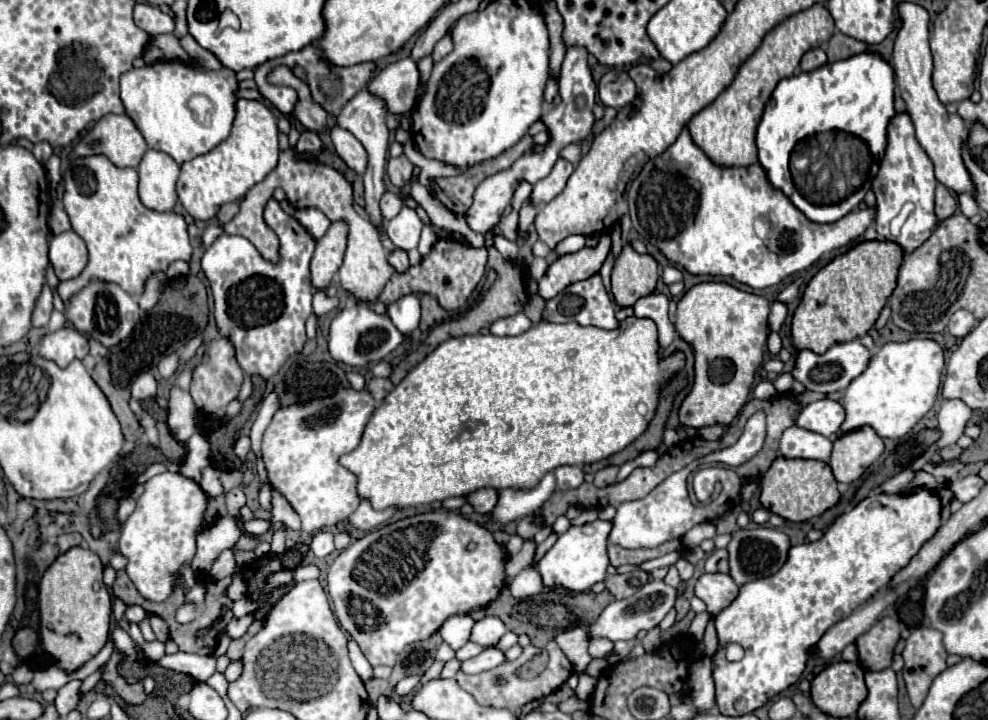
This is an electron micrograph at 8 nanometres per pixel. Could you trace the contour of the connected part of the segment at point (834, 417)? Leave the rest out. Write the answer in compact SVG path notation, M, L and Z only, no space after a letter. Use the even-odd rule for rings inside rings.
M822 398L816 402L810 402L802 408L802 412L796 418L796 426L818 432L822 436L840 434L840 426L844 422L844 406L836 400Z

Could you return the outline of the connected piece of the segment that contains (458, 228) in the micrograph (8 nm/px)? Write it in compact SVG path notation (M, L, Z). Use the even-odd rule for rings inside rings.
M416 178L412 180L410 196L428 212L428 216L430 216L430 220L432 220L432 224L434 224L436 228L448 230L448 232L460 232L460 234L466 236L466 240L472 242L476 248L484 246L484 236L472 232L472 230L468 228L464 216L450 212L450 210L432 194L432 188L422 186Z

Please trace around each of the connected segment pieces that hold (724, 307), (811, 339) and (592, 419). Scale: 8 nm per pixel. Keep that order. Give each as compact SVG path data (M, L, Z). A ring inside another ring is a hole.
M700 282L678 300L676 332L694 346L696 378L692 392L680 406L680 424L730 426L748 400L756 370L764 358L770 302L764 296L742 292L726 282Z
M864 240L846 250L844 254L838 254L832 262L828 262L806 286L800 306L794 312L792 318L792 342L798 350L808 348L816 354L822 354L828 350L832 344L838 342L848 342L862 338L876 322L880 310L884 308L886 300L890 298L892 290L896 288L896 278L898 278L898 268L904 260L904 250L896 242L888 240Z
M628 316L620 322L616 330L600 330L596 326L580 326L578 322L566 324L552 324L552 322L538 322L528 332L518 336L498 338L494 334L474 334L474 336L460 336L442 342L432 354L428 354L410 374L384 398L384 402L372 414L360 446L342 456L340 464L348 468L352 474L358 476L358 494L360 498L368 498L376 510L384 510L388 506L420 506L430 502L442 502L450 496L464 496L478 488L522 488L532 490L540 482L546 472L552 472L564 464L592 464L604 460L620 450L624 450L630 442L634 442L650 424L652 416L658 408L660 390L674 378L686 364L684 352L676 350L670 356L660 354L658 344L658 330L650 318L636 318Z

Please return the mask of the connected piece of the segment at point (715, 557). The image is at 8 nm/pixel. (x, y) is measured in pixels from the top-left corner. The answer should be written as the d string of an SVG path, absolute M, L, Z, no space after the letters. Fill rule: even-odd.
M714 550L706 556L706 572L729 572L728 551Z

